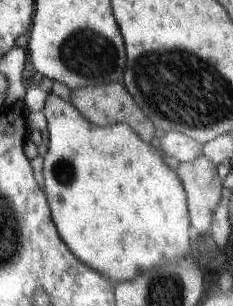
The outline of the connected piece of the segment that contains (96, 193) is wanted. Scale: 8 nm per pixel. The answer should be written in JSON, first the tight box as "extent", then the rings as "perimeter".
{"extent":[42,91,193,283],"perimeter":[[[51,91],[46,98],[42,113],[47,121],[49,135],[48,152],[43,157],[44,191],[48,191],[47,202],[50,204],[51,214],[54,216],[59,235],[78,259],[82,260],[88,267],[94,268],[94,271],[101,273],[112,283],[115,283],[133,280],[142,272],[165,263],[174,263],[193,252],[193,230],[189,218],[189,209],[187,208],[185,189],[176,172],[164,163],[163,157],[151,145],[140,141],[126,125],[110,125],[110,127],[92,125],[89,121],[86,121],[86,117],[70,101],[64,101]]]}

